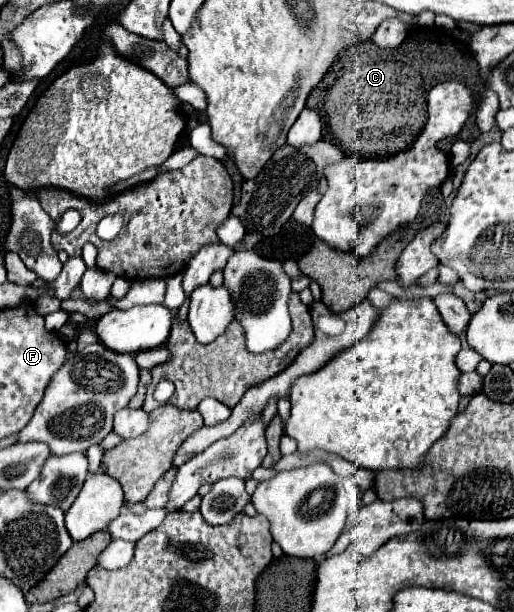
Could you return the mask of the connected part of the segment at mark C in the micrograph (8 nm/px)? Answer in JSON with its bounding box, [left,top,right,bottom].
[307,28,481,160]

